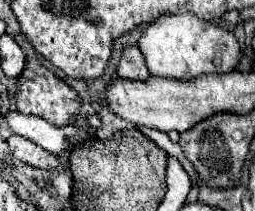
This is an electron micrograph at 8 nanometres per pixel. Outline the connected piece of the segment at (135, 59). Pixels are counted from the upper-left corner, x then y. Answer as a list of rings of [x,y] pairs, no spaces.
[[[127,46],[123,50],[123,56],[119,60],[119,66],[117,66],[117,74],[123,76],[123,78],[129,78],[129,80],[145,80],[149,78],[149,70],[145,66],[145,60],[143,60],[143,54],[139,52],[137,46]]]

